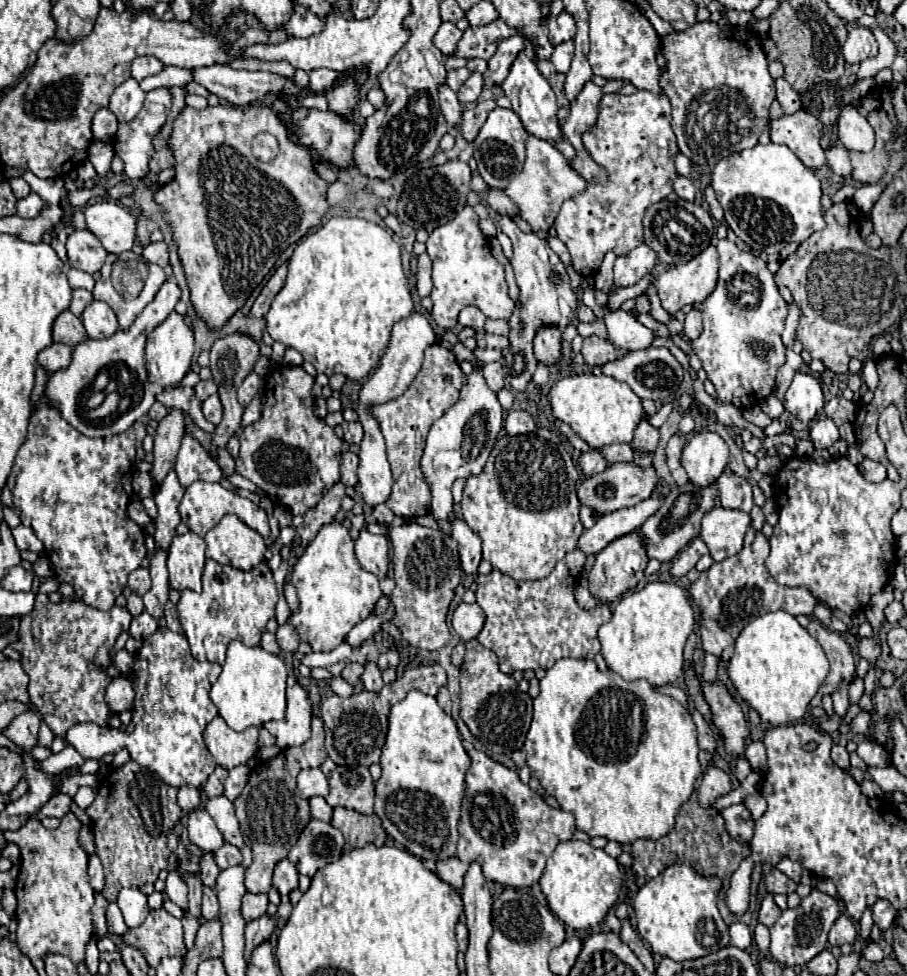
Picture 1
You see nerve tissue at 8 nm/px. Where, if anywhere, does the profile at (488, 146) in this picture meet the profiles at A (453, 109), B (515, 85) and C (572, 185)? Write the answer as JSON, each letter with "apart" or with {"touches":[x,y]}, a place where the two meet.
{"A":"apart","B":{"touches":[520,120]},"C":{"touches":[523,164]}}

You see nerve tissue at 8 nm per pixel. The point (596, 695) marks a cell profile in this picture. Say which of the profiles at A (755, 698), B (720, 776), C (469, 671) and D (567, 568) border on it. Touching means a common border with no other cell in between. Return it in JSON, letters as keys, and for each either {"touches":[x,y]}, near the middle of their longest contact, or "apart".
{"A":"apart","B":{"touches":[697,780]},"C":{"touches":[529,724]},"D":{"touches":[569,657]}}

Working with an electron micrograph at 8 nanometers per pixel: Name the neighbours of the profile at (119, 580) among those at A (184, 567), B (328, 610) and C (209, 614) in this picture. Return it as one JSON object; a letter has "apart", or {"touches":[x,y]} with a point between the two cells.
{"A":"apart","B":"apart","C":"apart"}

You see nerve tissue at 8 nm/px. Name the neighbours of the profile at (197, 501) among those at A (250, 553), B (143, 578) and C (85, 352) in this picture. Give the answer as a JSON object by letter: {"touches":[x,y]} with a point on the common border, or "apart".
{"A":{"touches":[241,521]},"B":"apart","C":"apart"}

